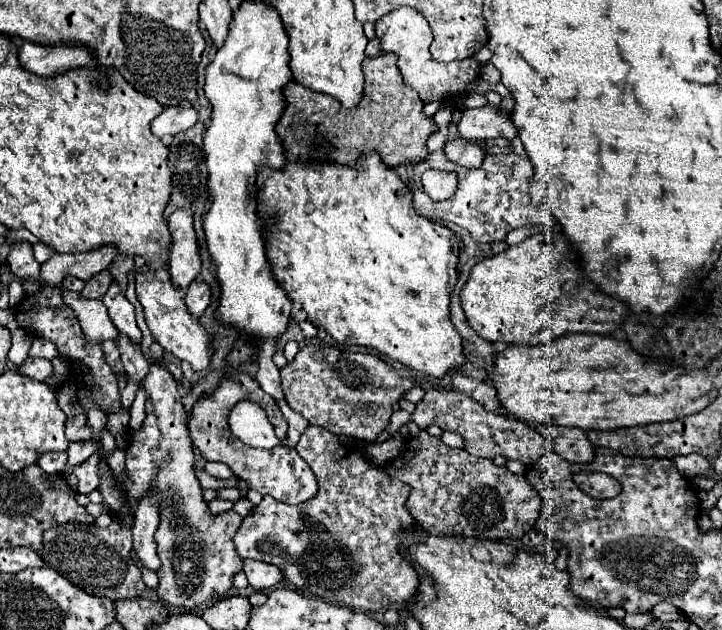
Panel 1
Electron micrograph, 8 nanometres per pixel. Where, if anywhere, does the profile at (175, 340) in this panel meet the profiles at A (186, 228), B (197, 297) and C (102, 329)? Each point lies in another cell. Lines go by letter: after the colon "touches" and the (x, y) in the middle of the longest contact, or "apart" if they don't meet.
A: touches (171, 281)
B: touches (187, 307)
C: apart

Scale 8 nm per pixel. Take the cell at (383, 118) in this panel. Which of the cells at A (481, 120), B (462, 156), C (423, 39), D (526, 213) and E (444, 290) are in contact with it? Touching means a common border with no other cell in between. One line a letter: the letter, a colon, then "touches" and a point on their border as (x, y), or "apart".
A: apart
B: apart
C: touches (403, 77)
D: touches (427, 139)
E: touches (346, 164)

